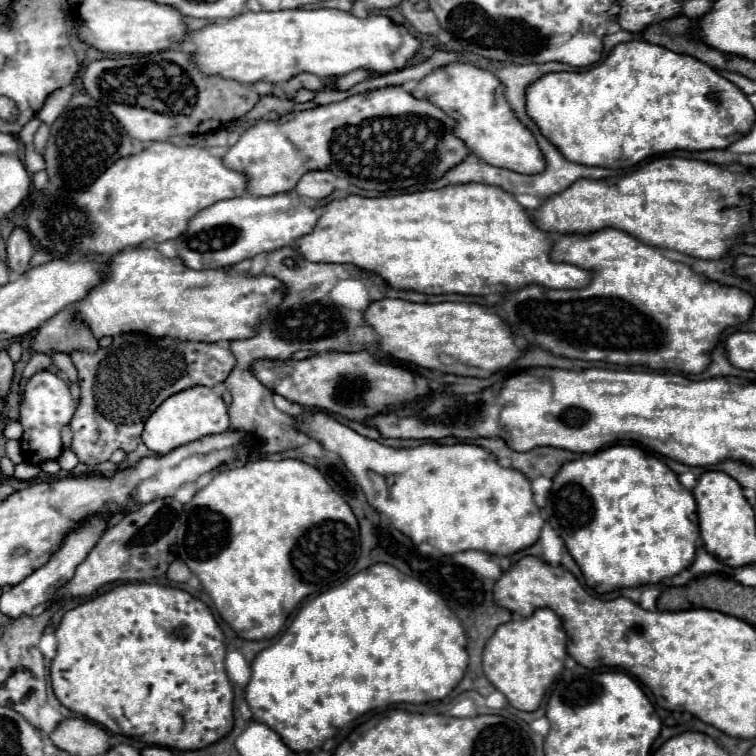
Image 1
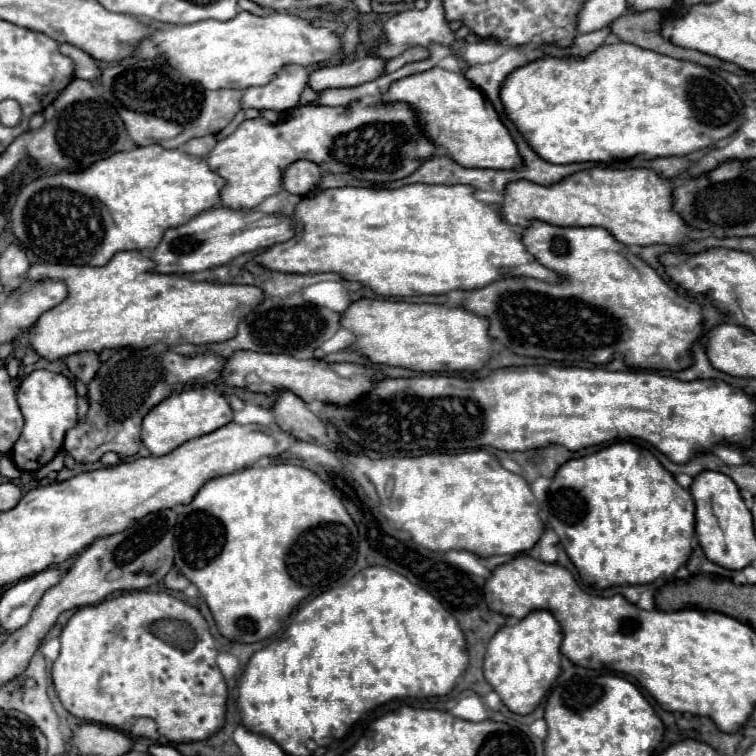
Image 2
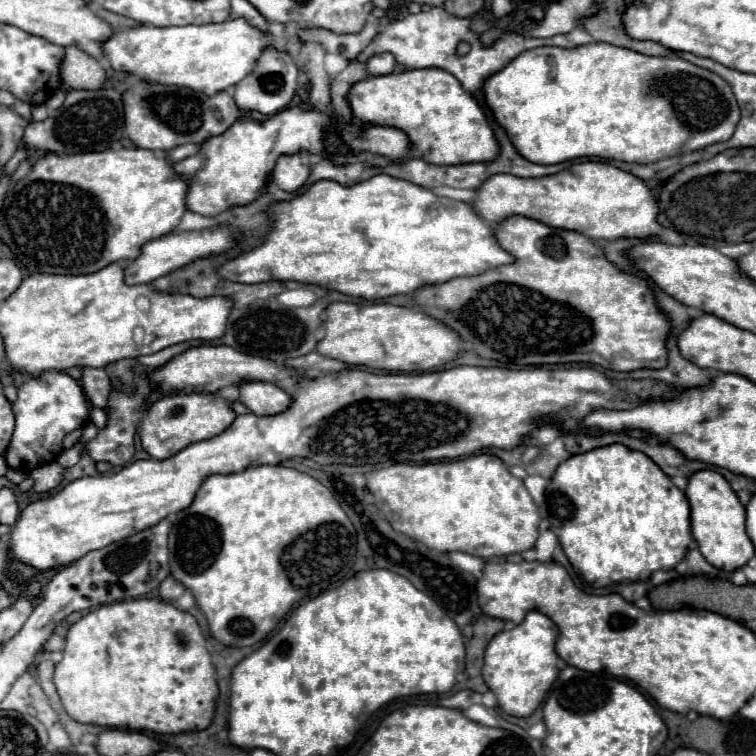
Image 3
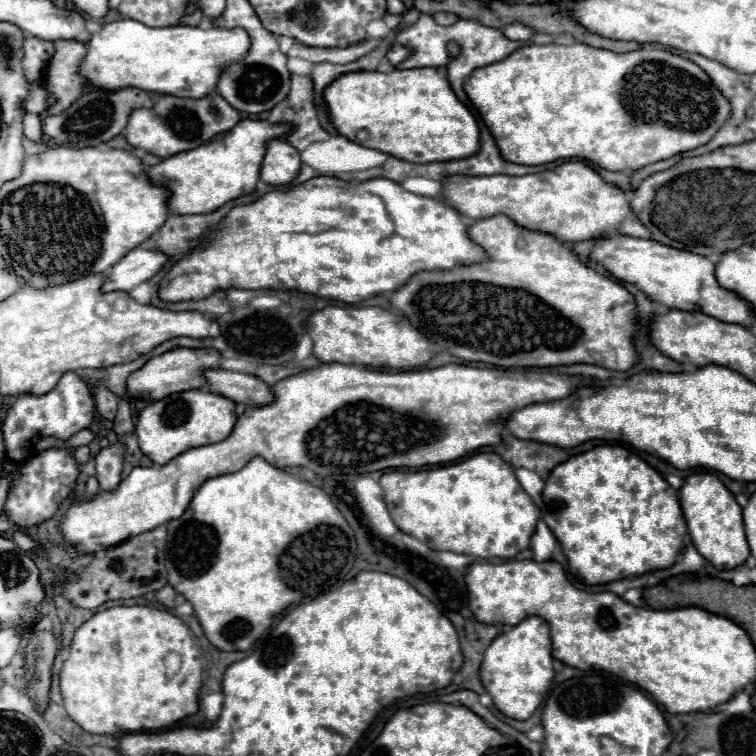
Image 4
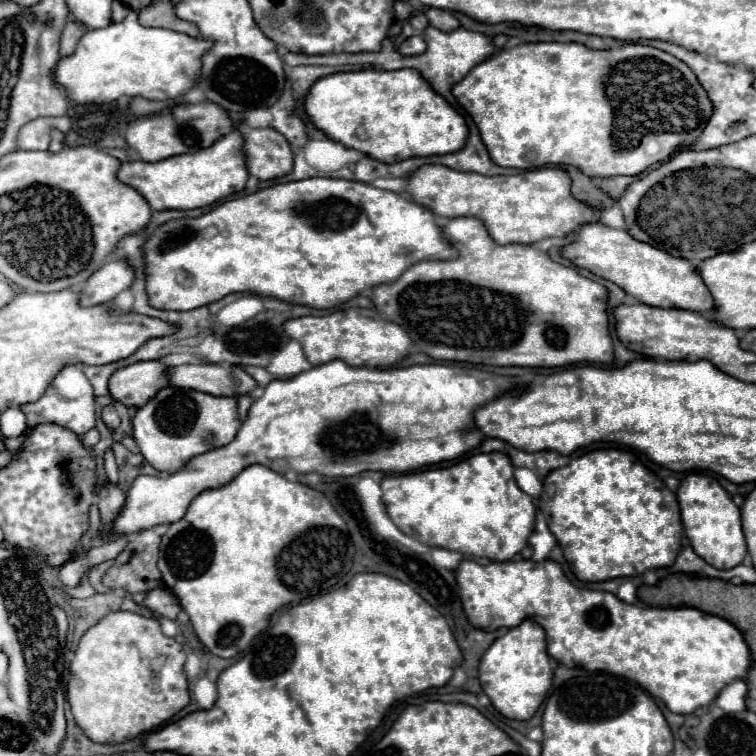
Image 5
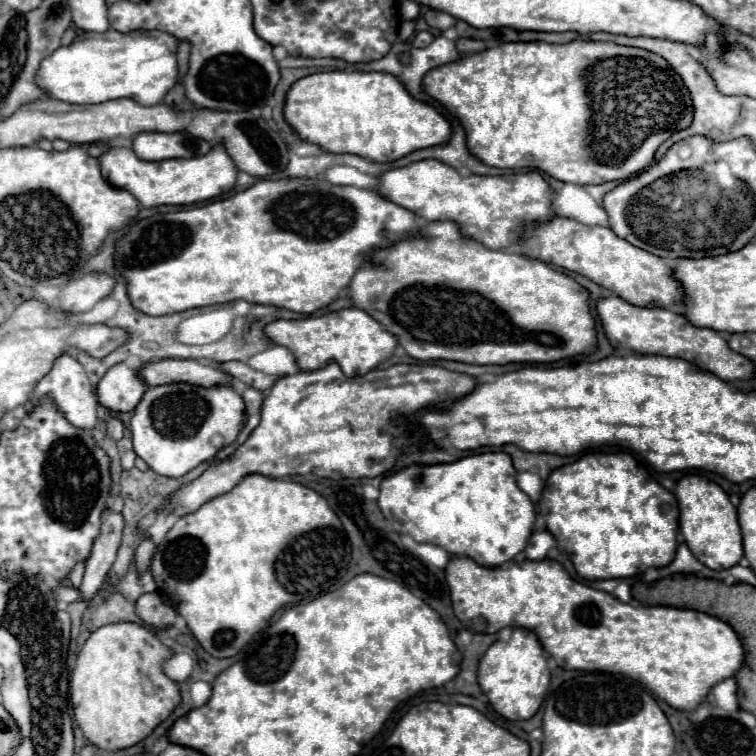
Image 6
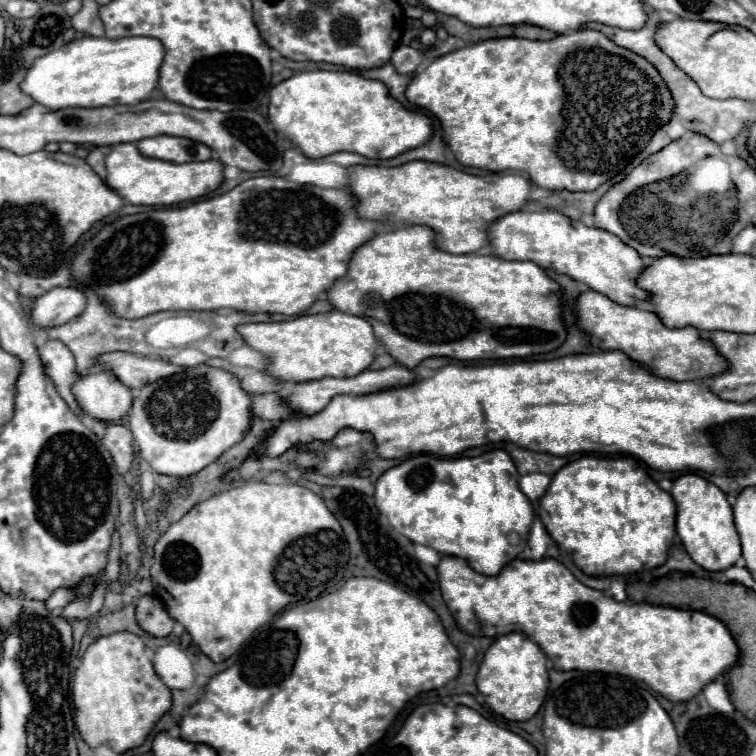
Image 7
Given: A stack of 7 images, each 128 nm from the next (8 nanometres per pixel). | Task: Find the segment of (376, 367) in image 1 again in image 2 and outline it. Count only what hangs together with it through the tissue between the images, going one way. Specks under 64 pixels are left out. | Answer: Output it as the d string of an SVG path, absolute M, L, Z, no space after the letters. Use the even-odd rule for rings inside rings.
M236 350L232 356L224 358L224 366L220 372L220 378L224 384L232 388L246 388L252 392L264 392L264 394L274 394L278 390L290 390L296 396L300 396L304 402L320 400L320 402L330 402L330 404L348 404L348 400L356 400L356 396L362 396L368 392L372 386L372 376L374 372L356 364L328 364L324 360L296 360L286 354L262 354L262 352L250 352L250 350Z

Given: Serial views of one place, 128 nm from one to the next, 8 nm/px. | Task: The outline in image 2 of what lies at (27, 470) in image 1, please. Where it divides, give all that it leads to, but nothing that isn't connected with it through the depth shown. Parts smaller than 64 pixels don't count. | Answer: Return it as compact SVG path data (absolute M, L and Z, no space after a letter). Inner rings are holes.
M62 450L56 458L53 458L48 464L45 464L38 471L33 473L34 479L41 480L52 472L59 472L64 466L64 454L66 454L66 450Z

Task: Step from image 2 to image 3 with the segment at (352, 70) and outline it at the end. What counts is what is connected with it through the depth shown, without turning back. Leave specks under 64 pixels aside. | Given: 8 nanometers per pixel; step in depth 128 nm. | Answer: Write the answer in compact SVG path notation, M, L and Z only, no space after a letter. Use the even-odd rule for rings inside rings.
M390 52L384 54L376 54L368 60L368 72L372 76L382 76L382 74L390 74L396 68L396 58Z

